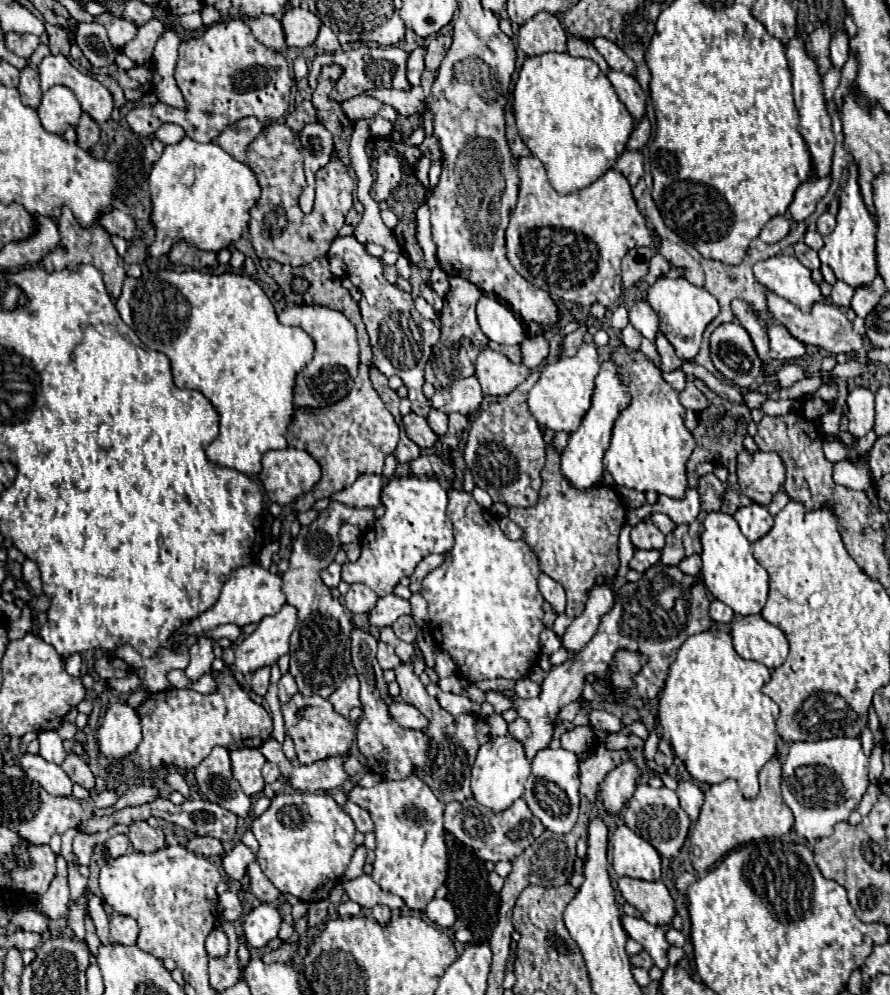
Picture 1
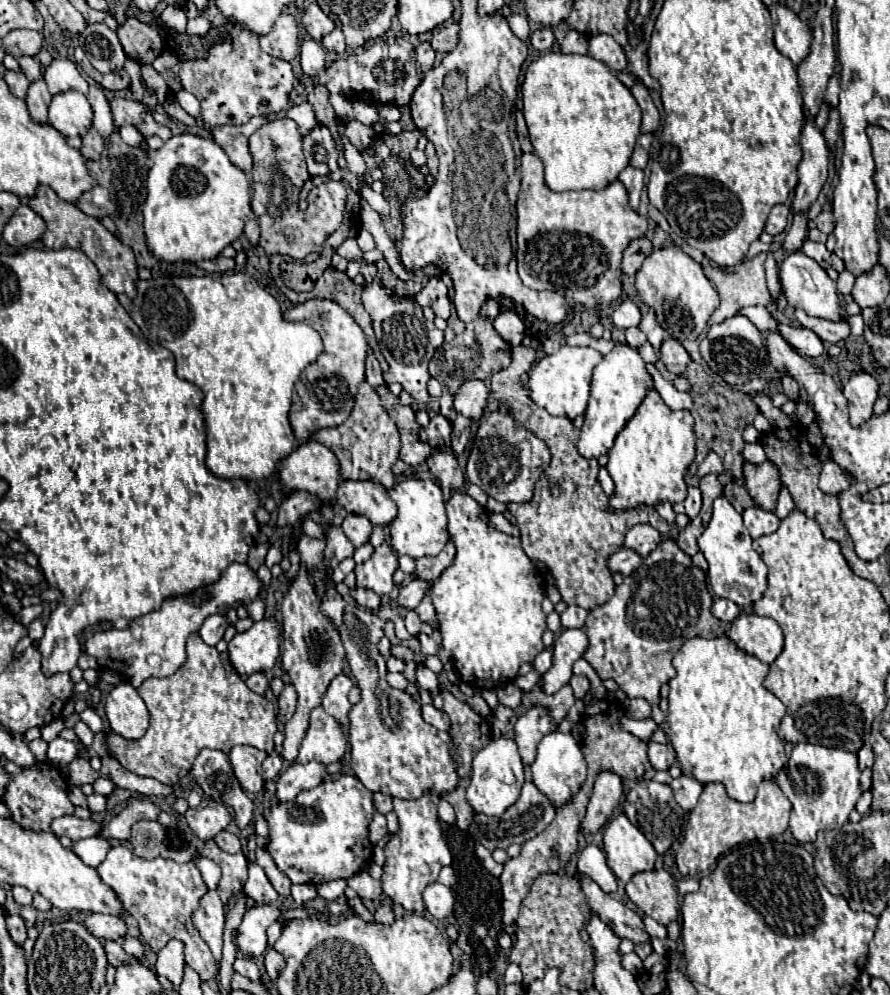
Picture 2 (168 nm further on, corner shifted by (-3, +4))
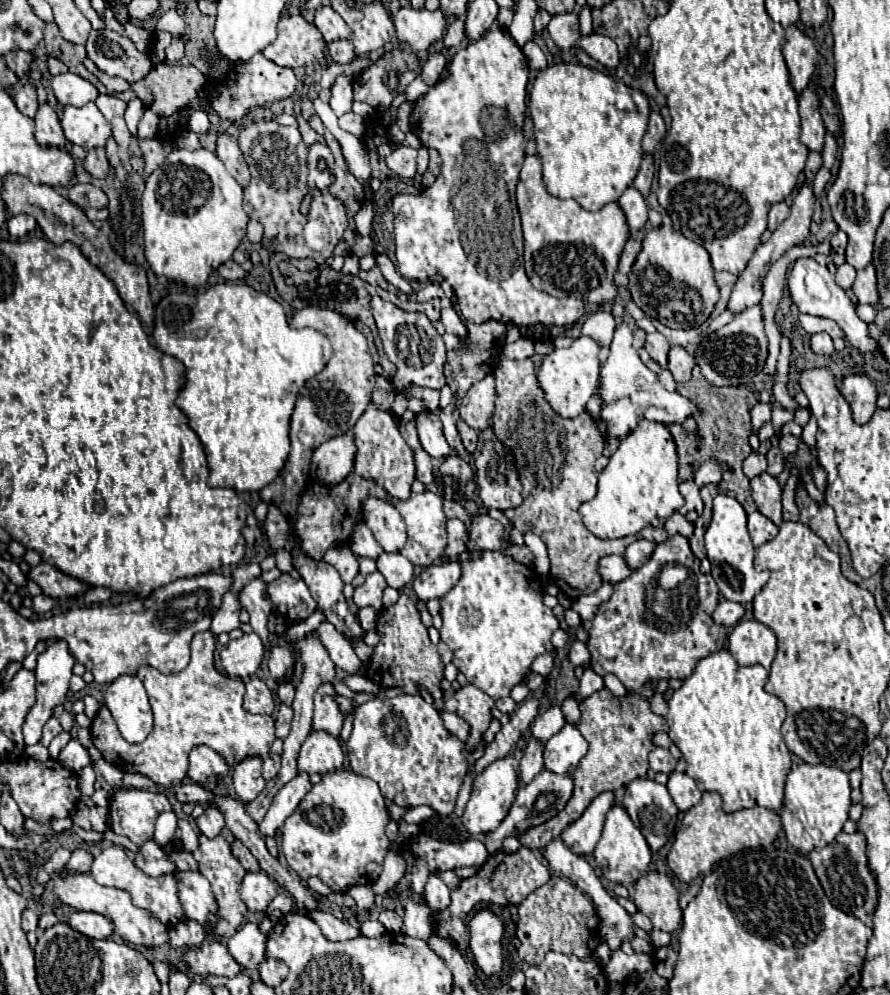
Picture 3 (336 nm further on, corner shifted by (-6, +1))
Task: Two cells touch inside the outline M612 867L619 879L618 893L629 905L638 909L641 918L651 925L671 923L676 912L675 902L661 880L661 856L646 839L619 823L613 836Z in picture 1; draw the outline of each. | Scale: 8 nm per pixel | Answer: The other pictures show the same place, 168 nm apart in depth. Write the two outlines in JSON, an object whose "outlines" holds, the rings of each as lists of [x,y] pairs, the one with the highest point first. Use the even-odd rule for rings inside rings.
{"outlines":[[[[619,823],[613,836],[612,867],[618,877],[661,880],[661,856],[646,839]]],[[[619,877],[618,893],[629,905],[638,909],[641,918],[651,925],[671,923],[676,912],[671,894],[660,881],[642,881],[631,877]]]]}

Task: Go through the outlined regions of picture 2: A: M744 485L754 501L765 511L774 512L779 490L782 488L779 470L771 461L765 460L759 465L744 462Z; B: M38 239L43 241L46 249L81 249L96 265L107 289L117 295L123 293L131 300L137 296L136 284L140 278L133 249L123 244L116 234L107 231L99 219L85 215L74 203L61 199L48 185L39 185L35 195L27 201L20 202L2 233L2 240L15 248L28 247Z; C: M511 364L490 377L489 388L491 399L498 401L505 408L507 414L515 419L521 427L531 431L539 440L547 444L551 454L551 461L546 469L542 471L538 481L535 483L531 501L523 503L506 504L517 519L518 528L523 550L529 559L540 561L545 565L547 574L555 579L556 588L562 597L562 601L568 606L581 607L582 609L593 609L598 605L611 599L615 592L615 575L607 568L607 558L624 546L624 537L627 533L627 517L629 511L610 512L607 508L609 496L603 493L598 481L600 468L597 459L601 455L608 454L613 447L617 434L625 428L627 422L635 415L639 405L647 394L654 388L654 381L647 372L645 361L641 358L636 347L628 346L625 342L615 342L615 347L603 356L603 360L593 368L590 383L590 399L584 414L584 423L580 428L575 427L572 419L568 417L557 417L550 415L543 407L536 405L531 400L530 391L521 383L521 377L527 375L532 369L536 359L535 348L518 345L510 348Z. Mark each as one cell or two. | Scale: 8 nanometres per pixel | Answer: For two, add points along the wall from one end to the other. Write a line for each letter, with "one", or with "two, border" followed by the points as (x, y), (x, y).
A: one
B: two, border (27, 201), (26, 203), (44, 222), (45, 229), (40, 238)
C: two, border (580, 428), (576, 448), (581, 455), (596, 460)

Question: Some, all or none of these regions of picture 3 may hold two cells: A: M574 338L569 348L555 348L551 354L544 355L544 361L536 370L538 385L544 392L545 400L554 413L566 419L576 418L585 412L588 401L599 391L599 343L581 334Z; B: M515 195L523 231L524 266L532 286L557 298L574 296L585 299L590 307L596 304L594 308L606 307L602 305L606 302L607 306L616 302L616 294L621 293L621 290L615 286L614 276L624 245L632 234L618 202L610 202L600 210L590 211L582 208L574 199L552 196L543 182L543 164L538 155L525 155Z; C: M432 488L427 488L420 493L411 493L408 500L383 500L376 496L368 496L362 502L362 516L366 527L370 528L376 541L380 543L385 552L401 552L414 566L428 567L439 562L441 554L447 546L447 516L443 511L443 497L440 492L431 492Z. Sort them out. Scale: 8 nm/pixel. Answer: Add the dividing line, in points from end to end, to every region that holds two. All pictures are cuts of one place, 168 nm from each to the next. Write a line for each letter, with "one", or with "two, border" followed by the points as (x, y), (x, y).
A: one
B: one
C: two, border (392, 501), (392, 505), (401, 516), (406, 527), (406, 539), (400, 551)

